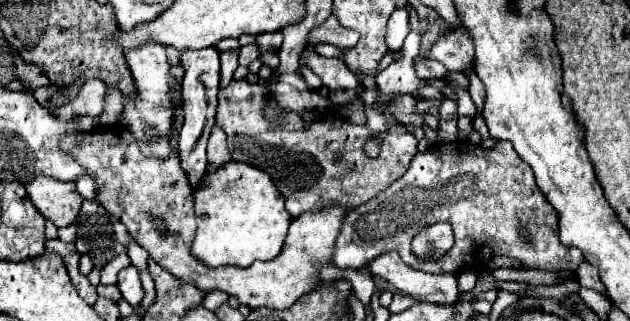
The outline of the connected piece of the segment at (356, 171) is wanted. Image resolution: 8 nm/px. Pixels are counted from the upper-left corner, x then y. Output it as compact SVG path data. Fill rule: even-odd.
M231 80L227 88L219 90L217 124L227 134L231 158L267 172L285 196L287 212L293 218L303 212L323 210L333 202L341 204L343 210L369 202L403 176L417 154L417 138L403 124L379 134L381 152L377 158L369 158L363 152L365 142L373 134L367 126L349 124L337 114L329 114L313 124L305 124L297 114L285 114L283 124L273 126L263 116L265 102L265 86Z

